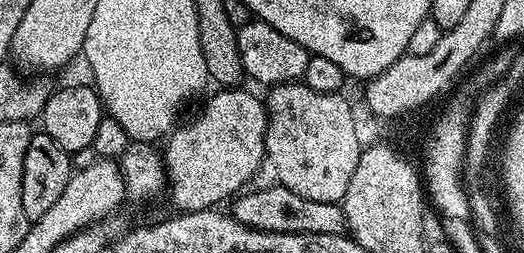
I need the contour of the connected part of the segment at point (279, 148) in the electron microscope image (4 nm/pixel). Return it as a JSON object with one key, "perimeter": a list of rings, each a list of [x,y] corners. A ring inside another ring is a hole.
{"perimeter":[[[290,83],[287,85],[275,85],[268,90],[269,97],[264,98],[265,112],[265,155],[267,158],[268,168],[273,168],[273,173],[278,182],[286,185],[291,191],[295,191],[295,195],[303,195],[303,199],[315,199],[319,203],[331,203],[332,201],[341,202],[347,191],[347,183],[351,183],[351,174],[355,171],[355,163],[359,163],[359,155],[363,148],[363,140],[357,134],[357,121],[353,118],[353,109],[349,106],[349,101],[345,95],[341,93],[320,93],[319,91],[311,91],[311,87],[307,87],[303,83]]]}

